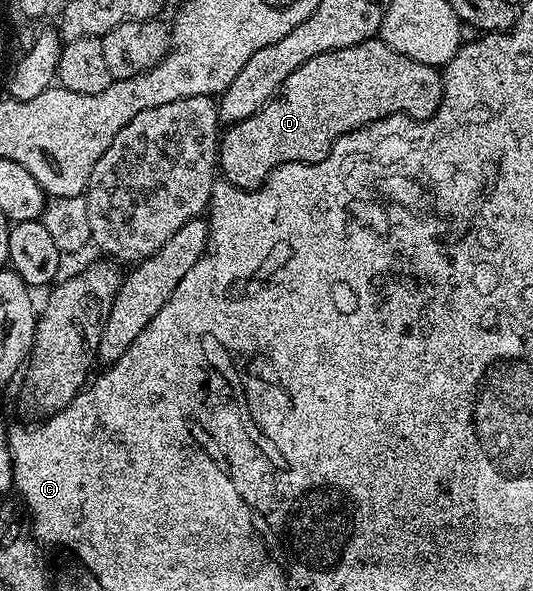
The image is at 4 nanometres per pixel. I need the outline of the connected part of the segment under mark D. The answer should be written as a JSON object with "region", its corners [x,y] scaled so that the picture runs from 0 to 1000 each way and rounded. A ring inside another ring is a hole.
{"region":[[[709,63],[662,74],[655,81],[632,81],[572,102],[542,135],[525,149],[512,169],[497,174],[460,203],[428,212],[411,235],[409,286],[435,316],[478,321],[493,306],[537,274],[600,274],[614,267],[621,244],[644,227],[674,220],[694,206],[728,200],[739,193],[765,193],[769,200],[811,200],[831,168],[831,129],[818,113],[767,102],[752,88],[737,88]]]}

